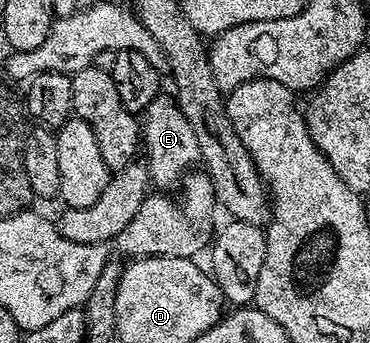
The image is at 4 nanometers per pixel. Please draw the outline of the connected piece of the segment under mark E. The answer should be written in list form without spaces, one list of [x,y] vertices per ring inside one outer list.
[[[161,95],[151,101],[146,106],[142,114],[142,153],[146,158],[148,166],[149,182],[157,190],[168,191],[171,187],[179,186],[182,178],[193,168],[192,164],[200,161],[200,152],[198,151],[198,138],[194,135],[194,127],[190,127],[190,123],[186,123],[186,115],[182,115],[182,111],[176,106],[176,98],[172,95]]]

